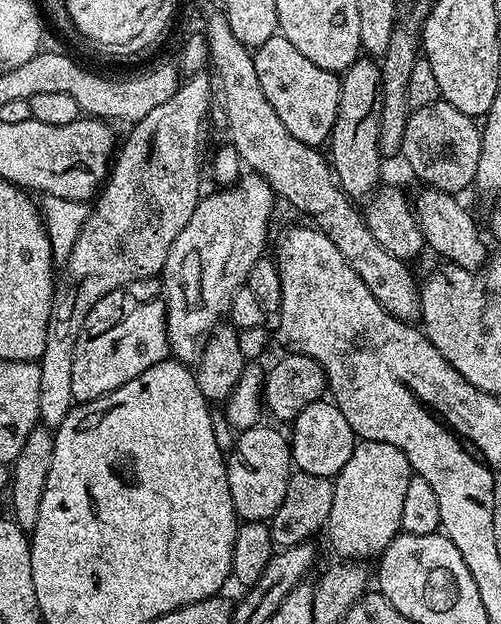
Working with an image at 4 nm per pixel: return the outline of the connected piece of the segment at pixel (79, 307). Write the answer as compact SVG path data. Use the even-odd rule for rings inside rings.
M201 71L195 76L189 76L181 83L178 90L174 90L174 94L170 94L170 98L166 98L166 102L162 102L162 106L158 106L154 110L150 110L150 114L146 114L146 118L135 121L131 125L132 128L128 132L128 137L124 140L124 145L119 145L118 151L114 156L114 163L111 165L110 171L106 177L106 183L99 191L98 197L91 205L90 214L84 223L84 229L78 234L78 238L74 242L74 250L70 250L66 263L63 265L64 272L68 276L59 277L58 287L55 289L52 297L52 309L50 310L50 322L46 326L46 350L42 350L38 361L42 370L42 383L38 385L38 410L40 411L40 424L49 430L55 430L62 418L66 418L66 414L74 406L74 390L70 379L70 366L72 365L72 355L74 354L74 346L76 345L76 336L80 332L80 328L84 324L86 314L90 314L92 307L98 303L106 294L110 294L110 290L118 290L122 286L126 286L135 280L151 280L159 277L164 271L164 263L166 262L166 254L170 250L170 246L174 246L174 238L178 238L178 234L182 234L182 229L186 226L186 222L190 222L190 214L194 214L194 210L198 206L202 195L200 189L200 151L204 148L204 123L208 120L208 107L212 104L212 92L214 96L214 80L207 71Z

